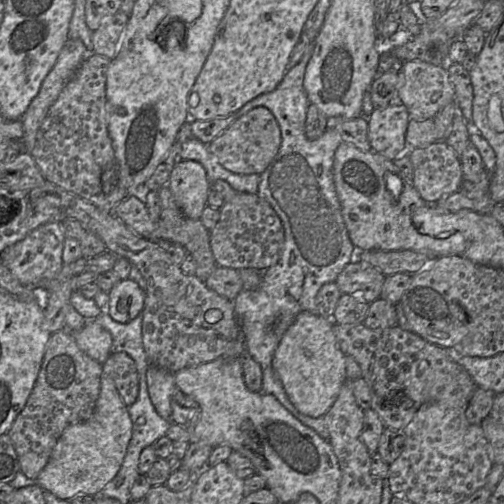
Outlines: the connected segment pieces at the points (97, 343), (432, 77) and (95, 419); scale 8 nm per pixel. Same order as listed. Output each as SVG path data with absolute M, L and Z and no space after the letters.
M87 320L80 330L70 332L78 347L100 364L103 364L113 352L110 332L95 320Z
M419 60L404 62L399 71L397 99L406 107L409 119L415 121L433 119L441 109L455 101L455 92L449 81L447 65L435 66Z
M102 373L100 394L92 416L65 428L48 463L37 477L37 484L63 500L87 495L98 497L119 471L131 436L132 422L128 407L113 380Z

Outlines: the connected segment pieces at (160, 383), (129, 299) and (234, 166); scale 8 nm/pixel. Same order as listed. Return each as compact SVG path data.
M150 365L146 372L148 392L158 414L171 420L171 397L175 385L174 373L157 365Z
M129 277L116 283L108 296L106 311L119 323L133 320L144 308L145 291Z
M256 107L234 121L209 144L208 150L226 170L239 175L262 174L279 151L281 132L274 115L265 107Z

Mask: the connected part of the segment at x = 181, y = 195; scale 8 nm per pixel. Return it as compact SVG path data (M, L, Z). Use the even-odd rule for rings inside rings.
M182 160L171 169L167 186L185 217L197 220L207 205L211 184L199 162Z

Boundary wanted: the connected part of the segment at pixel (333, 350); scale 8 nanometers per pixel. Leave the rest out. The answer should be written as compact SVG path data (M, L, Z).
M316 312L299 313L286 330L273 355L272 367L287 397L306 416L324 416L347 380L345 354L340 350L331 318Z

